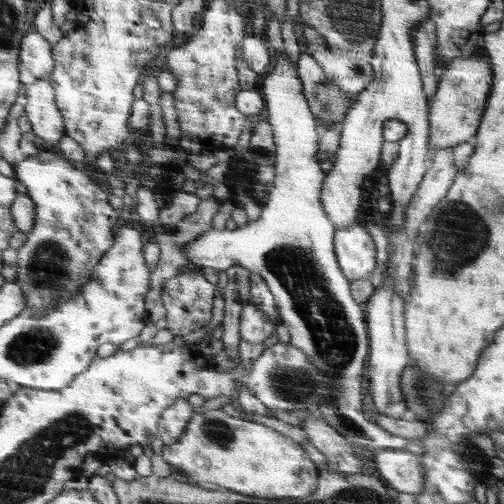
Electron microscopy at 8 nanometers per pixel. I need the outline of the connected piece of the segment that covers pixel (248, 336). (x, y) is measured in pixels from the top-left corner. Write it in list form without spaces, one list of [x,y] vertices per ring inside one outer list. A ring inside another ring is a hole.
[[[248,299],[239,316],[241,339],[244,342],[258,344],[264,342],[274,331],[275,328],[267,316],[263,315],[263,312],[256,305],[253,305],[252,299]]]

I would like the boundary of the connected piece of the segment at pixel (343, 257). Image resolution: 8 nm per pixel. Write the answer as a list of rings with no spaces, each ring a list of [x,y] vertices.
[[[350,225],[335,232],[336,254],[339,257],[340,270],[351,281],[371,278],[378,262],[378,250],[374,248],[372,236],[360,228]]]

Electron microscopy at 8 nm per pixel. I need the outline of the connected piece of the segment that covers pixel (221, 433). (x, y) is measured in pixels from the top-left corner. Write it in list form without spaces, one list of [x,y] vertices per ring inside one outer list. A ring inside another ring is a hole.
[[[221,408],[196,413],[181,441],[165,445],[163,457],[190,481],[216,483],[221,488],[254,497],[308,497],[319,482],[320,469],[301,443],[264,424],[230,416]]]

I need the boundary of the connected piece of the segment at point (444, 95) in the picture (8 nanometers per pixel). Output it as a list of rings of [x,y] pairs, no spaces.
[[[486,57],[454,58],[443,70],[436,92],[428,98],[430,150],[456,146],[474,137],[483,121],[493,86],[493,70]]]

